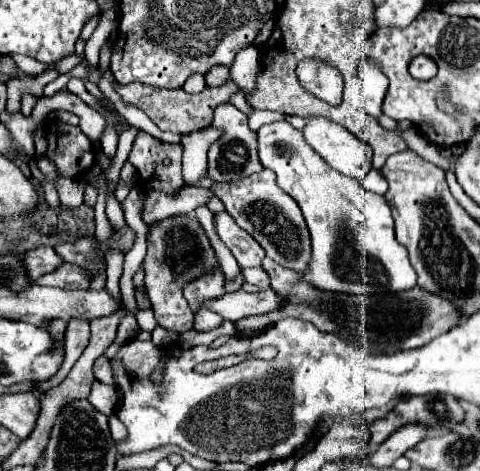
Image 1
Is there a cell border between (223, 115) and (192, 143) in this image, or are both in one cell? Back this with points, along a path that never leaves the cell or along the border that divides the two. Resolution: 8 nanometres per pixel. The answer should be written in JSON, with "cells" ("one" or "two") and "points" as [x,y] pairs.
{"cells":"two","points":[[207,176],[207,155],[210,146],[217,142],[221,135],[225,134],[222,129],[211,127]]}

